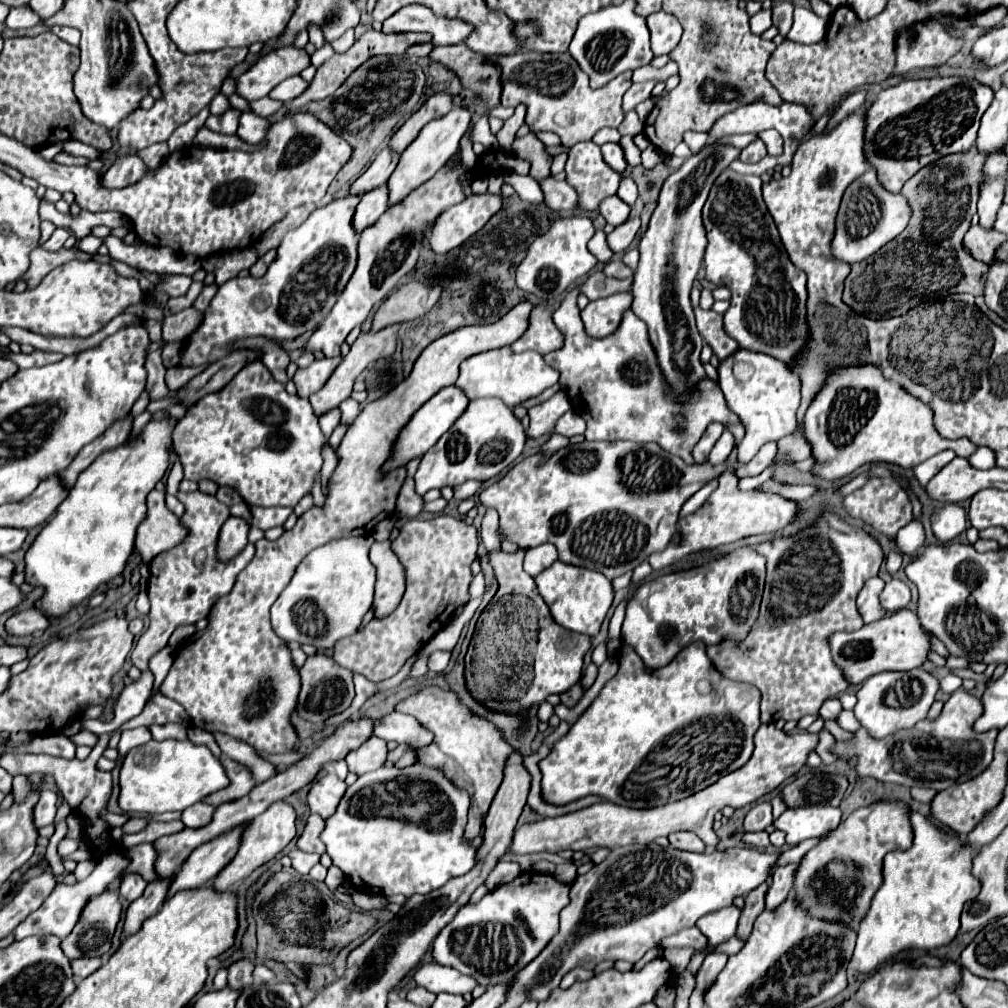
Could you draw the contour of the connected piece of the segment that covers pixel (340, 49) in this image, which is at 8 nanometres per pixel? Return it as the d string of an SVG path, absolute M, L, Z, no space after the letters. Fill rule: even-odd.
M349 29L345 35L341 35L337 41L333 41L331 47L333 47L335 53L345 53L353 43L355 43L355 39L353 39L353 29Z

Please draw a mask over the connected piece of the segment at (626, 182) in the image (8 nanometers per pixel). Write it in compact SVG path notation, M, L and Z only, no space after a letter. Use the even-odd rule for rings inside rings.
M621 179L621 185L619 185L617 195L619 195L627 205L633 205L633 203L637 201L637 185L635 185L631 179Z

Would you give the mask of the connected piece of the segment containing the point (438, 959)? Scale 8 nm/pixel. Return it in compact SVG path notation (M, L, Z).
M525 873L511 885L501 885L495 891L487 893L479 903L463 905L455 913L451 923L447 923L447 927L443 927L443 931L435 937L431 949L433 961L439 965L453 967L463 975L471 975L483 987L507 981L515 977L529 961L533 961L545 949L551 937L557 935L559 913L567 903L569 903L569 885L559 883L553 875Z

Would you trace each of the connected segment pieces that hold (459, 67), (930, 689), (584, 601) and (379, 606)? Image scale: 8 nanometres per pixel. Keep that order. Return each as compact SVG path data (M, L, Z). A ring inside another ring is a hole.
M465 43L435 47L435 51L429 57L453 69L459 75L463 87L479 93L489 103L489 109L499 105L499 97L501 97L499 67L491 63L489 57L471 51Z
M913 669L911 673L893 673L893 671L879 673L879 675L873 675L871 679L863 681L863 685L859 687L859 691L857 691L857 705L855 705L853 713L855 713L857 721L861 723L861 727L867 729L867 733L869 733L873 739L881 739L881 737L887 737L887 735L891 735L891 733L895 733L895 731L899 731L899 729L913 727L917 721L925 719L925 715L927 715L931 703L935 701L935 693L937 693L937 691L939 691L939 681L937 681L933 675L929 675L927 671L923 671L923 669ZM903 675L911 675L911 677L915 677L915 679L919 681L919 685L921 685L921 689L923 689L921 697L919 697L913 705L909 705L909 707L889 707L889 705L885 705L885 697L887 697L889 689L893 689L895 683L897 683Z
M555 561L549 569L539 573L535 581L537 581L539 593L545 599L553 619L561 627L575 631L575 633L583 633L583 635L587 633L589 637L595 637L599 633L601 623L613 601L613 585L603 573L567 565L563 561Z
M391 541L371 545L369 559L377 569L375 583L375 617L385 617L399 605L405 591L405 575L399 559L391 551Z

